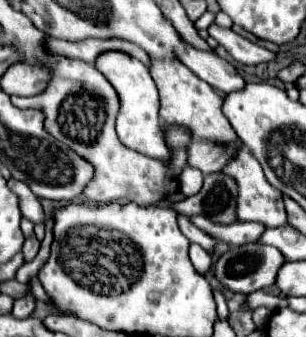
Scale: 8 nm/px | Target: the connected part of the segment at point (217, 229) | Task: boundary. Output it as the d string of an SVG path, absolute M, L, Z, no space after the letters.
M191 218L191 222L203 230L205 234L209 234L213 240L217 242L225 242L229 246L243 246L249 242L255 242L259 238L259 234L263 234L265 226L257 226L257 222L233 222L233 224L213 224L209 222L209 218Z

